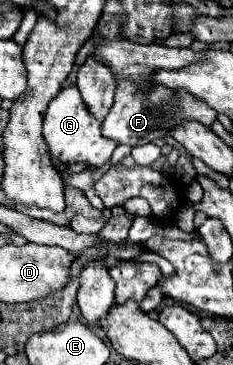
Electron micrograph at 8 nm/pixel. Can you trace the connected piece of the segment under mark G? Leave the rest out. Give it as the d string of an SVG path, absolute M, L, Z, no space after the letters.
M77 87L61 89L59 95L49 103L49 109L43 119L43 139L49 147L51 163L85 163L87 167L101 167L111 159L111 153L115 151L117 143L111 139L105 139L101 135L101 121L93 119L87 113L87 107L79 95Z

